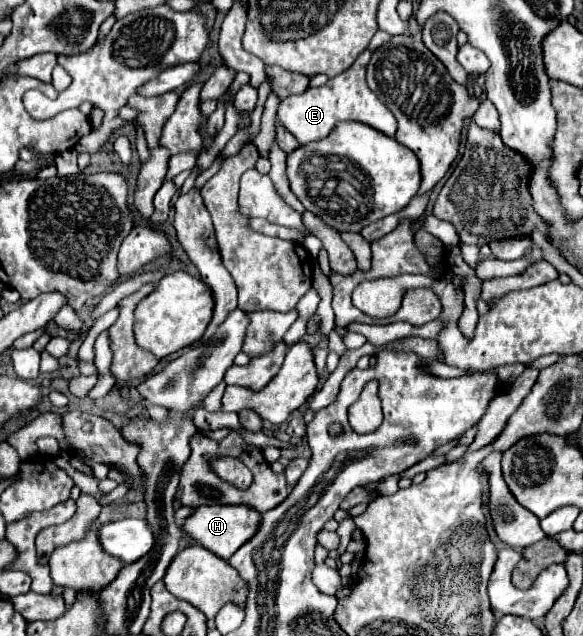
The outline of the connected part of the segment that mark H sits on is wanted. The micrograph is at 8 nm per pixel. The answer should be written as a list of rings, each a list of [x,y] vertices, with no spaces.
[[[211,504],[211,506],[199,506],[193,516],[189,516],[183,524],[183,530],[203,548],[211,550],[213,554],[229,560],[245,542],[249,542],[261,526],[261,512],[253,510],[251,506],[237,504],[237,506],[225,506],[225,504]]]

